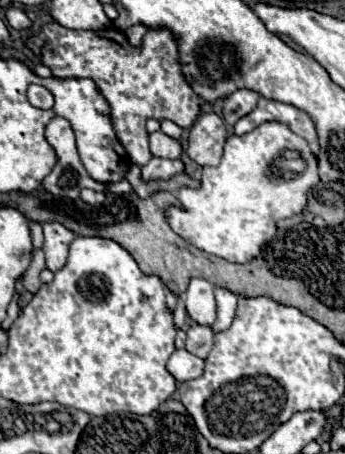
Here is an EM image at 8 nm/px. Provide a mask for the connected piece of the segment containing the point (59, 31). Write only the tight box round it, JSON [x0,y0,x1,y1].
[29,23,199,167]

